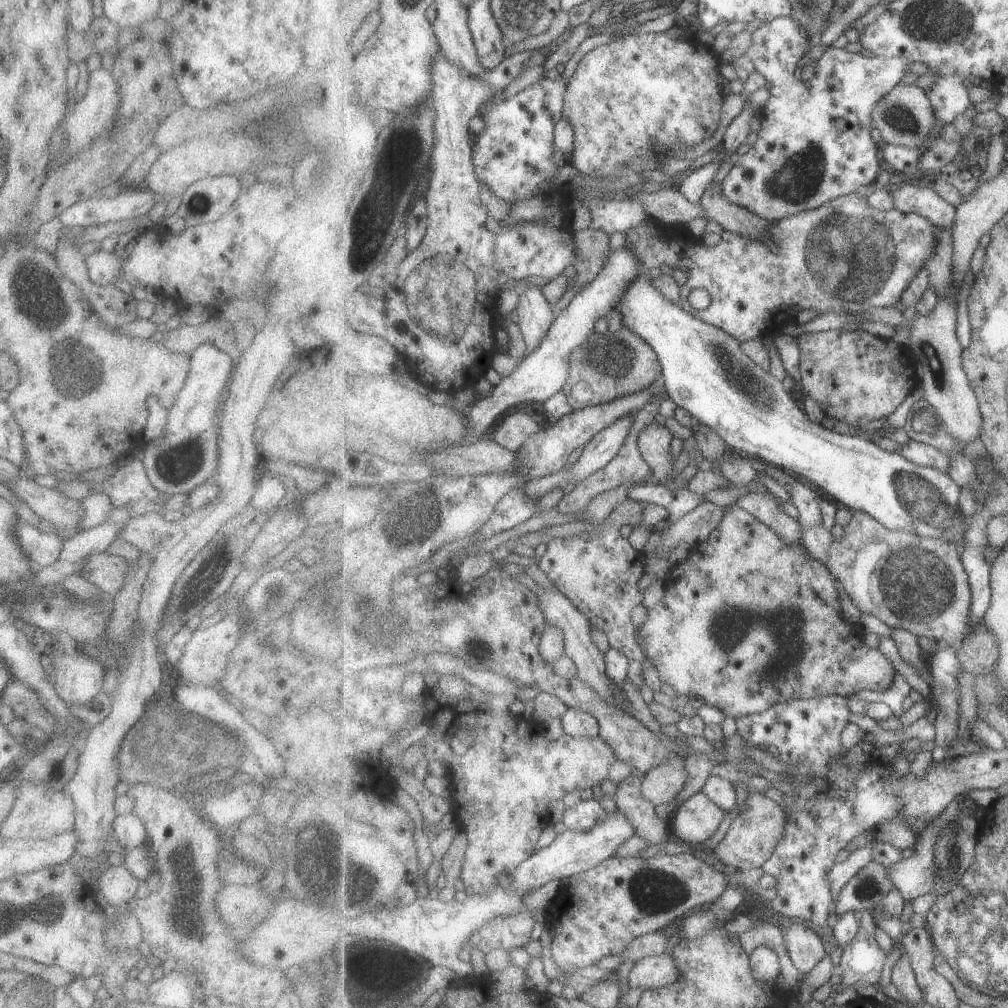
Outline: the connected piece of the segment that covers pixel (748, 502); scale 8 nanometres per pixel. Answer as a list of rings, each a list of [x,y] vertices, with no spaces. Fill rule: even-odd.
[[[761,489],[757,493],[743,494],[738,503],[744,510],[748,510],[750,514],[754,514],[758,520],[762,520],[764,524],[768,524],[776,534],[790,546],[800,546],[806,548],[800,542],[802,524],[799,519],[794,519],[786,510],[782,502],[776,502],[778,498],[765,489]]]

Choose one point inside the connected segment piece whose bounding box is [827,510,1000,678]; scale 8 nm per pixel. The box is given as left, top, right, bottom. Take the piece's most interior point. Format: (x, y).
(908, 581)

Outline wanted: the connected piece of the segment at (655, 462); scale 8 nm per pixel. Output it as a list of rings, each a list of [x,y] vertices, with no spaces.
[[[654,422],[642,432],[640,448],[646,462],[653,468],[656,480],[666,485],[678,480],[680,472],[676,472],[678,459],[672,456],[672,430],[658,422]]]

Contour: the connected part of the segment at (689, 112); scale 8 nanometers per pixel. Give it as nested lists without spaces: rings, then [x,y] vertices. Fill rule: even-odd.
[[[665,30],[662,32],[640,33],[630,34],[630,36],[624,36],[624,38],[618,38],[610,43],[606,43],[596,49],[589,51],[588,54],[580,61],[578,70],[575,72],[573,79],[569,83],[569,89],[566,93],[564,119],[570,120],[574,124],[577,132],[577,149],[575,150],[575,156],[572,160],[572,165],[578,170],[578,183],[598,186],[597,176],[601,174],[619,176],[623,169],[631,169],[628,165],[632,163],[632,168],[638,170],[640,161],[654,159],[655,149],[660,150],[662,146],[671,146],[673,144],[683,144],[688,147],[697,147],[706,142],[710,138],[714,138],[714,134],[718,132],[720,128],[720,120],[722,120],[722,108],[724,108],[725,95],[718,87],[718,75],[720,72],[720,62],[718,56],[714,54],[712,50],[710,39],[703,35],[702,41],[699,44],[692,42],[692,40],[679,40],[673,38],[672,34],[668,34],[672,30]]]

